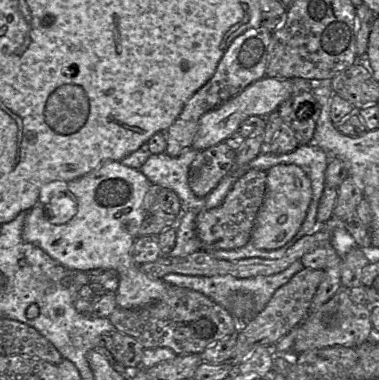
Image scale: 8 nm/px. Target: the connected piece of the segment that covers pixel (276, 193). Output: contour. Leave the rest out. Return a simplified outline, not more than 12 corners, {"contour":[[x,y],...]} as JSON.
{"contour":[[295,164],[267,171],[251,241],[284,246],[299,231],[312,200]]}

